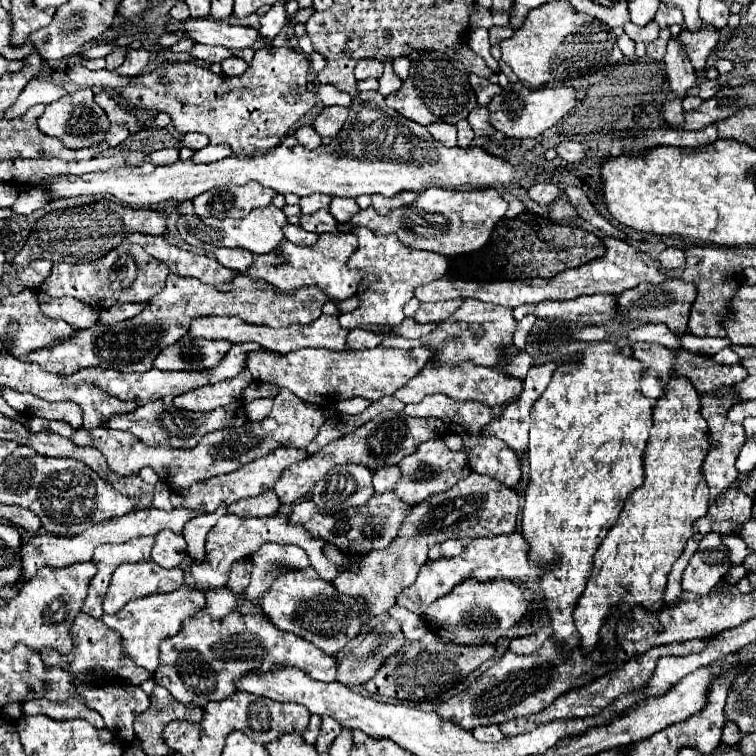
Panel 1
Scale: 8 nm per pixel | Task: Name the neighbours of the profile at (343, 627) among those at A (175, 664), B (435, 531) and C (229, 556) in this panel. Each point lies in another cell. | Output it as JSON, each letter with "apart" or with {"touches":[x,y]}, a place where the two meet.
{"A":{"touches":[296,635]},"B":{"touches":[353,597]},"C":{"touches":[319,574]}}

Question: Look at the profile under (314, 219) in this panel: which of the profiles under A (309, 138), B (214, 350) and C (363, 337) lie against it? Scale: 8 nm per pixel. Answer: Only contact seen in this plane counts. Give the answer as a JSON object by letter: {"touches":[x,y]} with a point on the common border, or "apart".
{"A":"apart","B":"apart","C":"apart"}

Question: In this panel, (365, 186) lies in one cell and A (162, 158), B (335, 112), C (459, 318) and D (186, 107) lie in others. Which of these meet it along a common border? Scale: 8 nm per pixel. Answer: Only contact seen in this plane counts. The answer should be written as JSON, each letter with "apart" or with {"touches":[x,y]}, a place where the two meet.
{"A":{"touches":[161,165]},"B":{"touches":[343,123]},"C":"apart","D":{"touches":[260,153]}}

